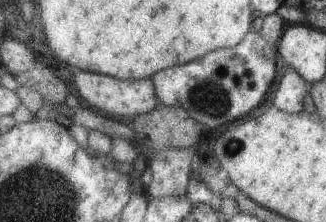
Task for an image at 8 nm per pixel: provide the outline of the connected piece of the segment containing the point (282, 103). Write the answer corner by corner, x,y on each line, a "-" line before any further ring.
291,70
279,80
279,88
272,95
271,104
276,109
288,112
298,113
304,110
304,98
307,94
306,80
297,74
297,71

